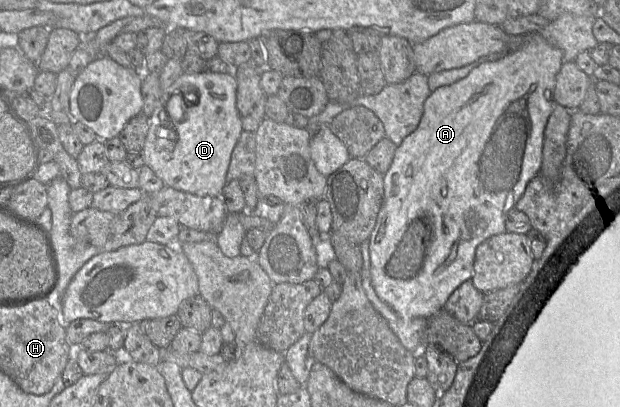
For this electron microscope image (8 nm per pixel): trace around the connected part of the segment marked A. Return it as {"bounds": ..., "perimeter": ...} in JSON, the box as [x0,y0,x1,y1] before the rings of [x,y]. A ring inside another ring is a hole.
{"bounds":[369,33,562,318],"perimeter":[[[540,33],[525,35],[524,43],[519,49],[500,60],[480,64],[466,77],[451,85],[439,87],[426,99],[418,127],[397,147],[391,166],[384,175],[383,202],[369,238],[372,286],[377,296],[403,318],[429,318],[442,310],[452,292],[473,277],[474,258],[478,245],[492,236],[505,232],[507,213],[515,207],[529,181],[540,171],[544,129],[555,104],[553,91],[562,59],[562,51],[550,44]]]}

